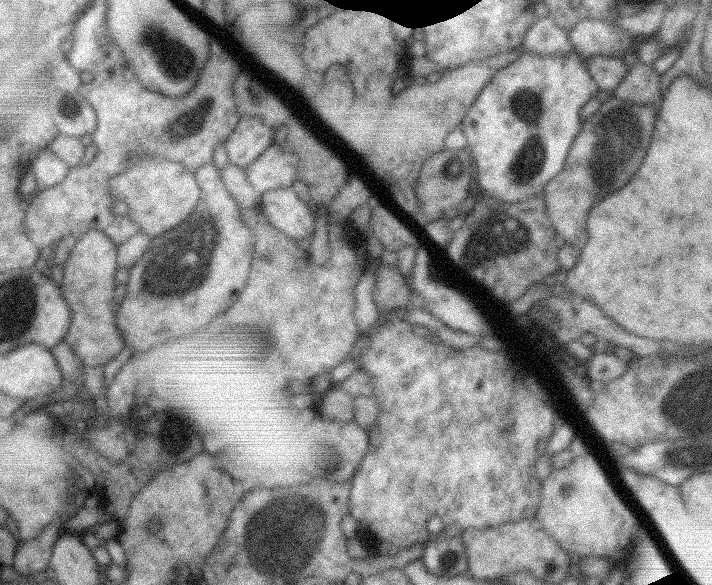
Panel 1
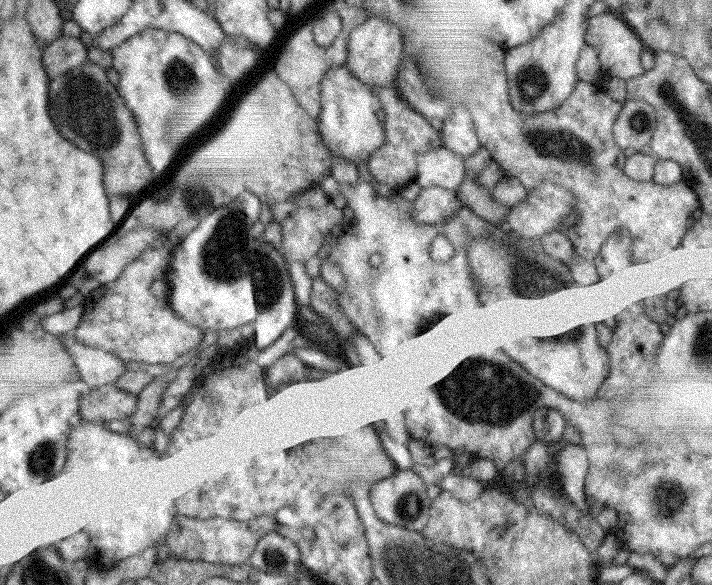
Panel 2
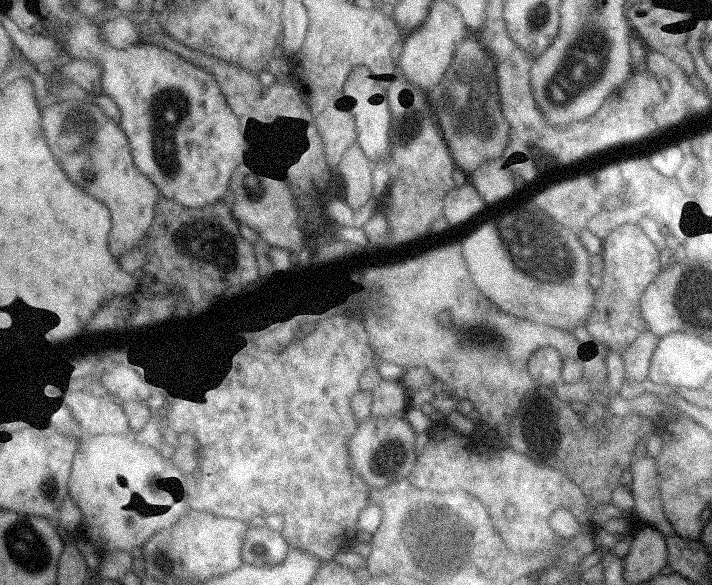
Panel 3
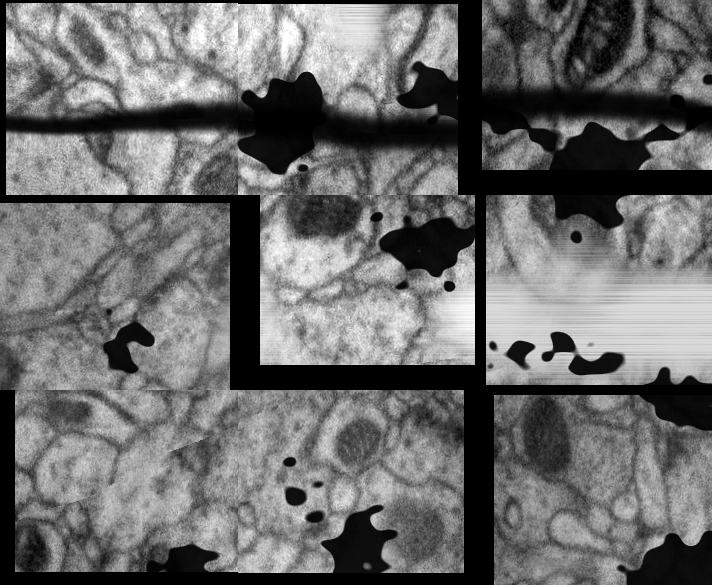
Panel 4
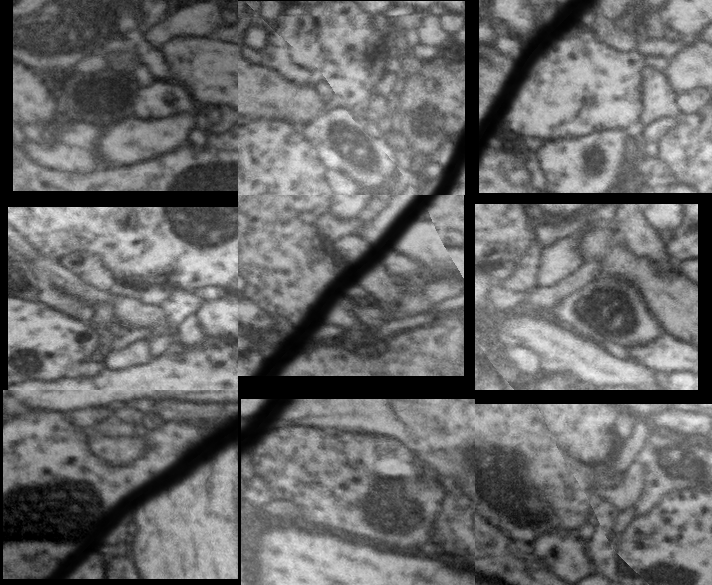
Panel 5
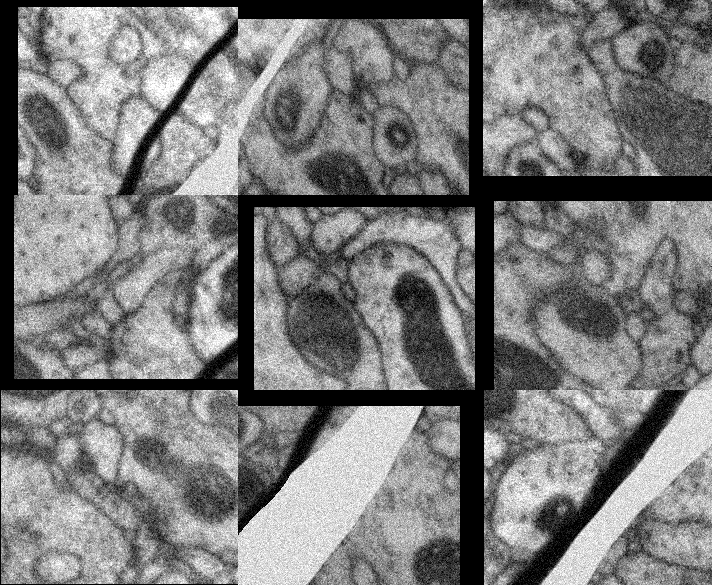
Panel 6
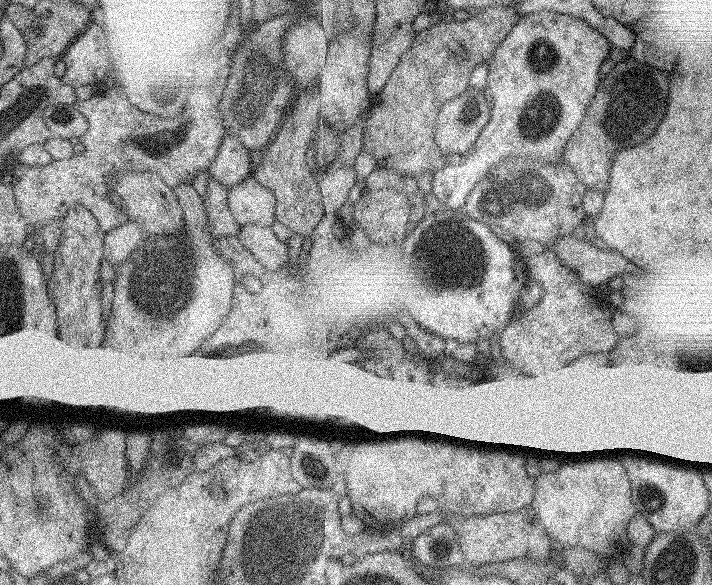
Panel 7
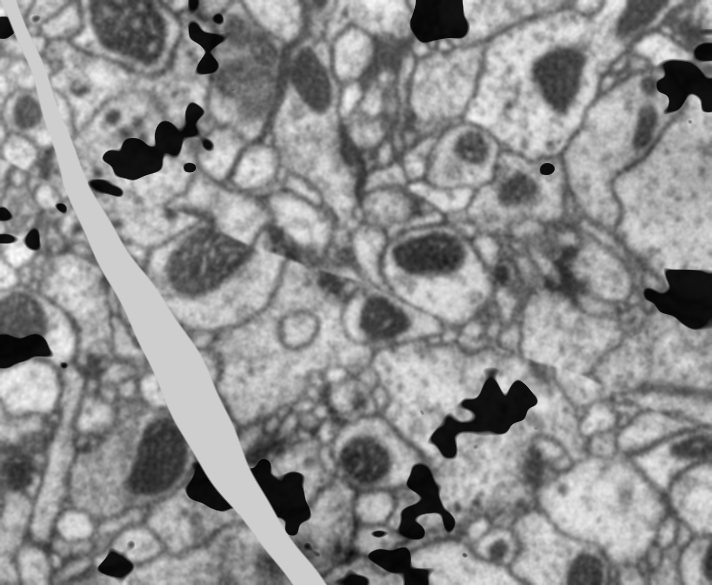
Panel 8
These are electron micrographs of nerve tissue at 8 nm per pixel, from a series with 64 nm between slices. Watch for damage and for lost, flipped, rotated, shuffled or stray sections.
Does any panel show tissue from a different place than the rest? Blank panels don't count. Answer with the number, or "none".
5

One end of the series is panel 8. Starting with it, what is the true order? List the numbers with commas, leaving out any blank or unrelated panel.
8, 4, 3, 1, 7, 2, 6

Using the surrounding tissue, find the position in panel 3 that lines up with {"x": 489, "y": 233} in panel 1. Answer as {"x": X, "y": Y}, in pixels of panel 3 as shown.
{"x": 214, "y": 246}

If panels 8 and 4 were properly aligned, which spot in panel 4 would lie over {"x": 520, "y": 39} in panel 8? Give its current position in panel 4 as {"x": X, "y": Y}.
{"x": 212, "y": 89}

